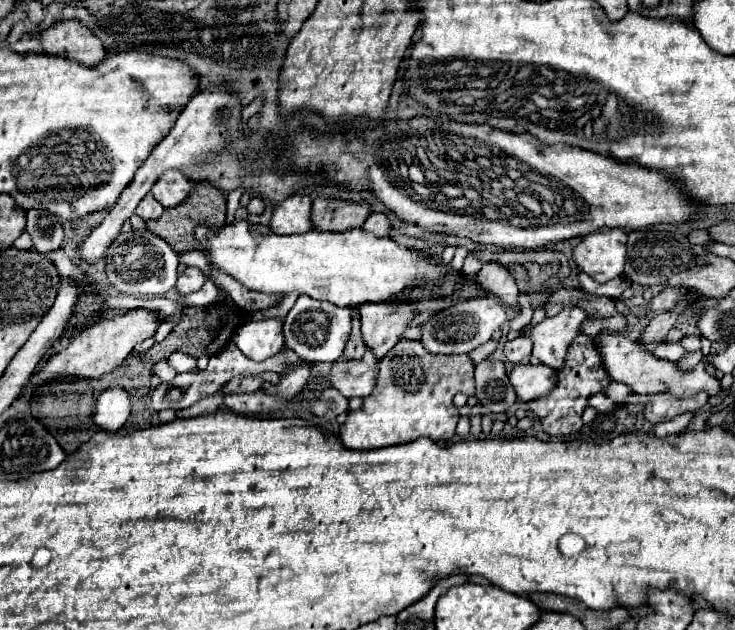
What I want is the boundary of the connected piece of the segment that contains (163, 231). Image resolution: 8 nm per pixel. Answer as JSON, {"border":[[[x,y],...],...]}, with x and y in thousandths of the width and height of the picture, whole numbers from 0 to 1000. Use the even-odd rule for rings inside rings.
{"border":[[[276,286],[276,289],[265,292],[265,298],[260,302],[260,311],[254,311],[252,321],[246,321],[244,327],[227,330],[219,340],[219,346],[203,349],[200,365],[219,375],[222,381],[227,381],[238,394],[238,400],[241,400],[241,394],[263,397],[263,362],[268,356],[306,356],[306,333],[309,333],[306,308],[298,298],[293,298],[287,289]]]}

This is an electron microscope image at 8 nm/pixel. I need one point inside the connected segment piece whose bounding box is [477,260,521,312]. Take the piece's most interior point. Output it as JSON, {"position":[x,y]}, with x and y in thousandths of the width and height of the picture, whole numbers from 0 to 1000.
{"position":[672,440]}

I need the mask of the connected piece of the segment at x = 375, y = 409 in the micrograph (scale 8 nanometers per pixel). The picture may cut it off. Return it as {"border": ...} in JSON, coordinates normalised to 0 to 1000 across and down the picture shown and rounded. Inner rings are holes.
{"border":[[[543,540],[518,571],[513,616],[497,632],[488,651],[472,657],[461,689],[464,702],[480,714],[505,714],[554,705],[573,692],[592,702],[619,698],[624,651],[616,641],[616,629],[622,622],[646,629],[644,584],[646,581],[635,562],[586,562],[570,546],[570,540]]]}

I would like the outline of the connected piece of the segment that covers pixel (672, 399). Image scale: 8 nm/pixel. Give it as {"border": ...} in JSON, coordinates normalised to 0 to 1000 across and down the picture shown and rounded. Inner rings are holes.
{"border":[[[899,622],[891,625],[880,635],[878,641],[878,663],[888,673],[897,673],[902,667],[913,667],[929,654],[946,654],[951,648],[956,648],[965,635],[962,622],[951,622],[940,632],[921,632],[913,622]]]}

